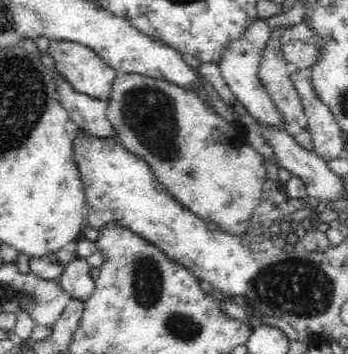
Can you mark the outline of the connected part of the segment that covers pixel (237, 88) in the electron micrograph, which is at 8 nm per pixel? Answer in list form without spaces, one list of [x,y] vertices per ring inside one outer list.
[[[257,19],[247,26],[247,30],[239,38],[232,39],[223,46],[223,54],[219,58],[219,68],[223,72],[222,76],[230,88],[231,92],[236,96],[237,100],[245,106],[247,112],[261,126],[274,126],[277,130],[284,130],[285,117],[281,116],[279,109],[273,103],[273,99],[269,97],[269,93],[263,87],[261,79],[258,77],[258,68],[261,64],[261,56],[265,52],[265,46],[269,40],[272,28],[265,19]]]

